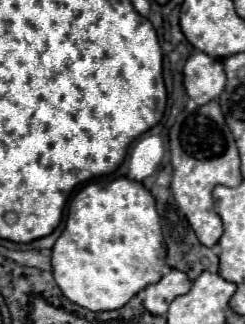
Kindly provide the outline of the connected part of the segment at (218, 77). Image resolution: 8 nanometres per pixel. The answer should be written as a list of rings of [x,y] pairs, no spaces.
[[[197,51],[193,53],[183,69],[185,75],[185,89],[187,95],[197,103],[209,103],[211,99],[219,97],[221,91],[225,89],[225,71],[223,63]]]

